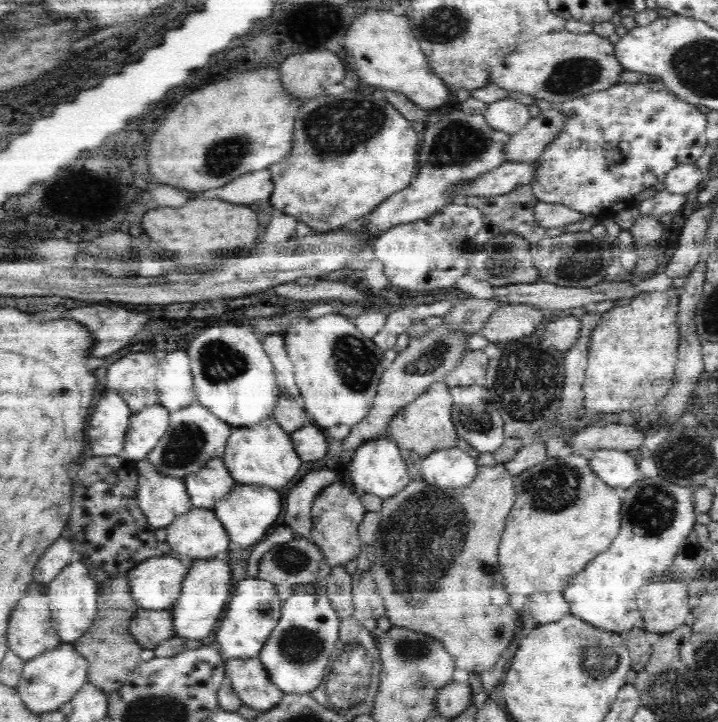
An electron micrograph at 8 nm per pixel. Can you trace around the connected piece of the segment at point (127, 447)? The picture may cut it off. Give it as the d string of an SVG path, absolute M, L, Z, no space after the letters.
M160 404L150 405L134 412L124 438L123 451L119 456L130 461L146 459L147 454L166 434L169 426L170 412Z

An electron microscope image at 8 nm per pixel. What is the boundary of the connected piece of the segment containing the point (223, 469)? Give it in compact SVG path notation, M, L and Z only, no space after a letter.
M221 457L210 459L198 472L186 475L184 482L193 506L207 509L237 485Z

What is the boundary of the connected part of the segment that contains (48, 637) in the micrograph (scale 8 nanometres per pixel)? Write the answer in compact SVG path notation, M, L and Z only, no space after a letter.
M32 582L28 586L26 596L18 602L16 610L12 612L12 618L8 622L7 646L8 650L20 656L25 661L31 658L55 649L57 644L62 643L59 636L53 629L51 622L51 603L45 591L46 586Z

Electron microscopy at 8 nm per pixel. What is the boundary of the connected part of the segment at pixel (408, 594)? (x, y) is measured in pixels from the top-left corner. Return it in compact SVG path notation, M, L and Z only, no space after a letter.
M505 463L478 466L470 485L446 490L426 481L410 481L394 496L384 499L375 536L375 562L371 568L377 592L384 600L385 616L392 627L408 628L440 641L455 660L455 668L480 674L496 664L516 636L516 614L508 604L496 562L504 522L516 500L514 477Z

